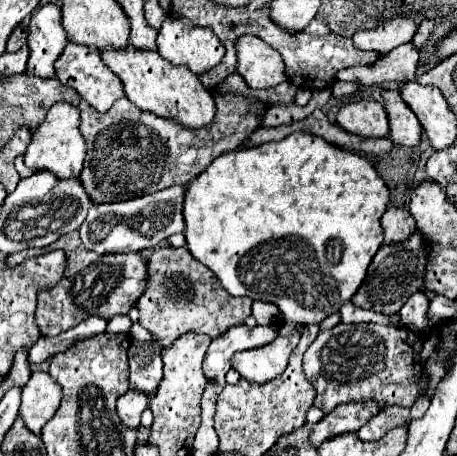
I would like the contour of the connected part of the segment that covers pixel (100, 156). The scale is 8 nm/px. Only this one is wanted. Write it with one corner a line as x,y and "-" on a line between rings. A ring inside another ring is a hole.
214,93
216,119
204,129
186,129
180,123
140,111
126,97
118,99
106,113
84,107
80,113
80,133
86,139
88,155
80,175
82,187
92,203
114,203
154,193
172,185
194,181
212,159
238,149
248,135
260,127
260,115
266,105
236,93
-
240,103
248,105
246,117
240,115

